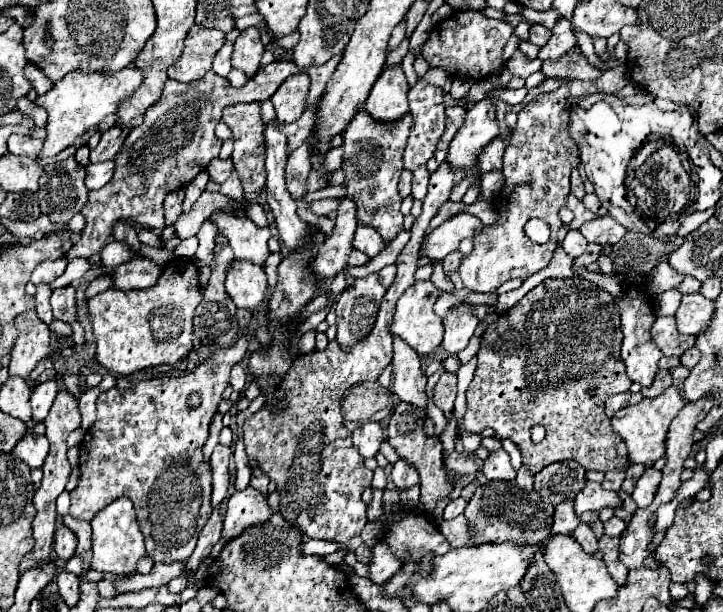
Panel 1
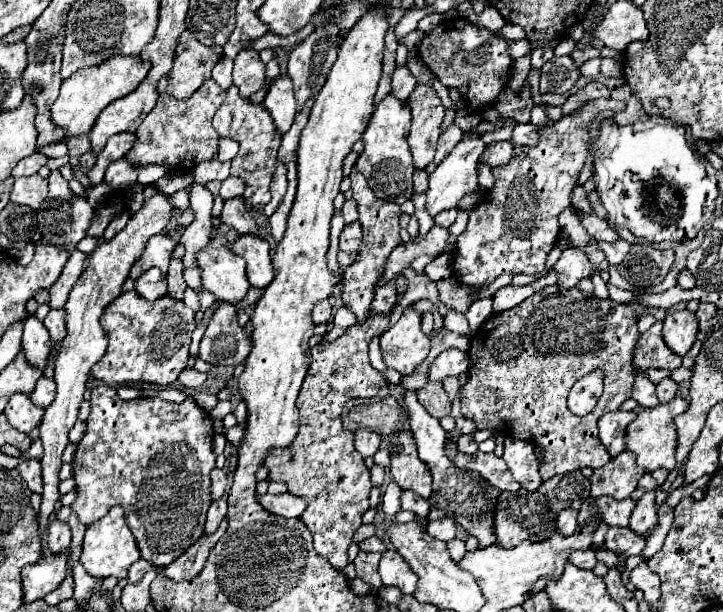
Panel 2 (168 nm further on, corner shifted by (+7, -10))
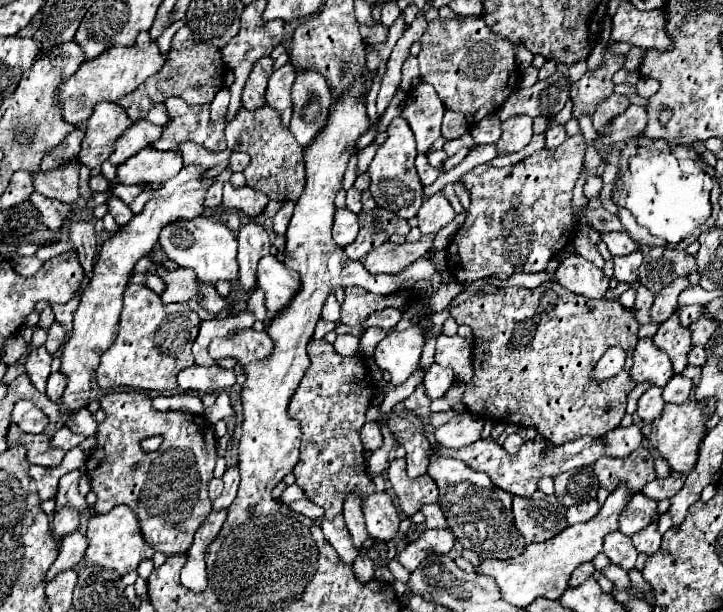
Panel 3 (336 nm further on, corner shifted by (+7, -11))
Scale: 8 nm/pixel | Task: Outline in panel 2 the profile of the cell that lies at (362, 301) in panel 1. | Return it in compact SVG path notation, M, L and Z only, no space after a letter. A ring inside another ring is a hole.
M353 167L351 171L351 189L353 189L353 199L357 201L359 209L359 223L363 227L363 247L351 267L343 271L343 281L341 281L341 301L343 305L357 317L357 323L365 323L371 317L371 301L375 295L375 287L381 279L381 271L385 267L385 261L389 253L401 245L399 237L399 215L401 209L397 203L377 199L371 191L371 187L365 183L365 177Z

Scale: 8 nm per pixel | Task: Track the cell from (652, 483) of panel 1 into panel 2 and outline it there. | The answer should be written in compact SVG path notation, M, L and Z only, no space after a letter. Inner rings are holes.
M645 491L645 495L637 501L629 527L645 537L645 531L657 523L657 507L655 507L655 491Z

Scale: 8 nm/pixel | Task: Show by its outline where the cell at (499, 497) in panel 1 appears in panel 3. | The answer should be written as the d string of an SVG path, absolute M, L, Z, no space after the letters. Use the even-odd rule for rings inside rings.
M535 492L531 498L513 498L513 514L519 532L525 540L545 542L557 534L561 534L567 526L565 506L559 504L555 496L547 496L543 492Z

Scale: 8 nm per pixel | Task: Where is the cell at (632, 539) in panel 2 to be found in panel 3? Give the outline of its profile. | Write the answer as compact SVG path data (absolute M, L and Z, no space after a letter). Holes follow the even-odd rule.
M611 532L609 536L605 536L605 556L621 566L625 572L635 568L635 560L637 560L637 550L631 544L631 538L621 534L621 532Z

